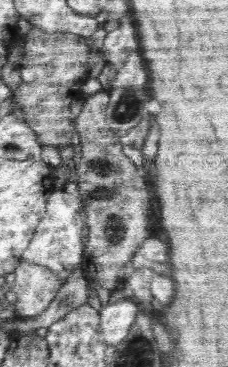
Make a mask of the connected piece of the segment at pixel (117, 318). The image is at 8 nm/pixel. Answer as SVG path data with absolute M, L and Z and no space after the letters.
M123 291L100 310L100 330L108 345L116 347L129 336L138 310L135 300Z

